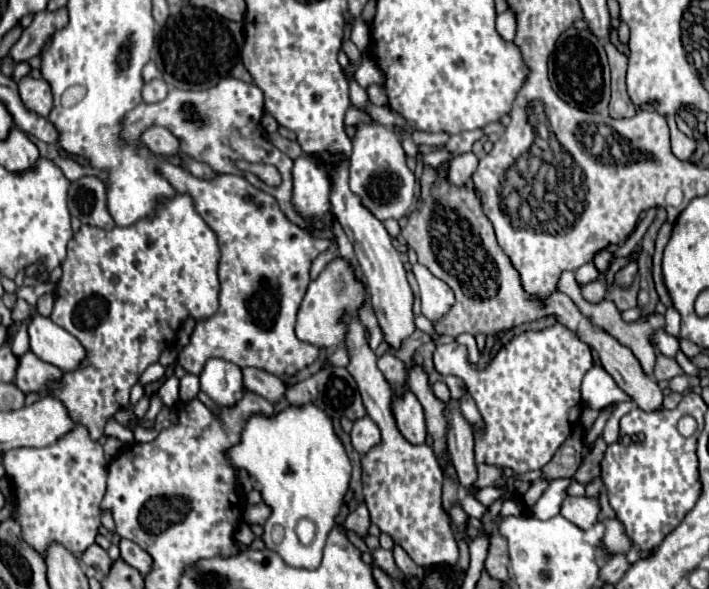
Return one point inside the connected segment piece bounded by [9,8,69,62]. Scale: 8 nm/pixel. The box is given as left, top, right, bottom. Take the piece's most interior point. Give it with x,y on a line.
45,24

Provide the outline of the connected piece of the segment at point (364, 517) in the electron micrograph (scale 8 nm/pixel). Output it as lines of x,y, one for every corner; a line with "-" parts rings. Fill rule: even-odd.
359,504
347,518
345,518
345,530
353,530
357,532
361,538
369,532
369,524
371,524
371,518
369,518
369,510
365,504

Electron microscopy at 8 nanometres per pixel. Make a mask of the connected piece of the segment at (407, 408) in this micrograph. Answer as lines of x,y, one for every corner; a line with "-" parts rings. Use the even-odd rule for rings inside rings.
405,390
405,396
393,398
393,414
397,420
397,428
411,444
425,444
427,440
427,426
425,414
421,404
417,402
415,394

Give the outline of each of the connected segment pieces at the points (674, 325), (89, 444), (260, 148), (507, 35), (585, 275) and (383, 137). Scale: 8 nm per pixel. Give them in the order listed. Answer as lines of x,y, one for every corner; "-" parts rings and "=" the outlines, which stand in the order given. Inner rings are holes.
673,306
667,308
667,312
665,312
665,332
671,334
671,336
679,336
679,322
681,322
681,316
677,314
677,310
=
77,426
59,442
45,448
15,448
3,454
3,468
13,482
13,518
21,526
21,536
41,556
57,542
75,556
95,544
101,526
101,500
105,496
107,460
103,446
89,438
85,426
=
225,78
217,86
209,90
171,90
165,100
155,104
139,104
135,110
131,110
125,118
123,138
133,140
139,138
141,132
145,132
151,126
163,126
171,130
181,140
181,150
195,158
197,162
203,162
213,168
213,172
221,174
243,174
253,186
269,192
277,198
281,210
285,216
301,226
303,230
311,232
309,220
305,220
299,212
295,212
292,202
293,190
293,160
277,150
269,138
267,132
261,126
263,118
263,92
255,84
245,84
237,78
-
237,160
245,160
251,164
273,164
281,172
281,184
279,186
267,186
263,180
259,180
251,172
241,172
237,168
=
511,10
497,16
497,32
501,34
503,40
513,40
515,38
515,28
517,28
517,22
515,22
=
587,262
585,266
581,266
579,270
577,270
577,282
579,284
589,284
589,282
593,282
595,278
597,278
597,274
599,274
599,270
595,268
595,264
593,262
=
359,124
357,134
353,138
353,154
351,154
351,176
349,186
355,194
361,196
363,206
367,206
379,220
395,218
407,214
413,204
413,188
415,176
407,168
405,152
401,148
399,138
385,126
373,124

